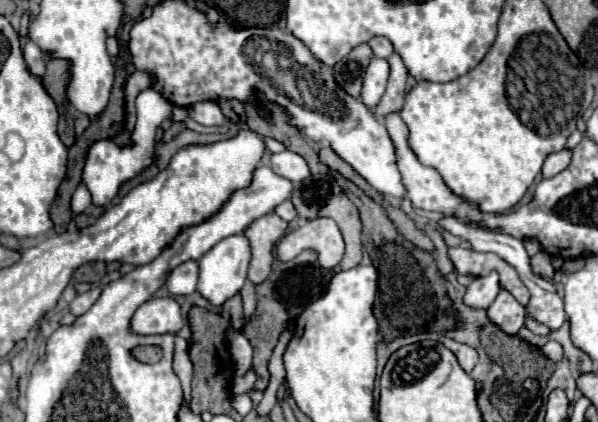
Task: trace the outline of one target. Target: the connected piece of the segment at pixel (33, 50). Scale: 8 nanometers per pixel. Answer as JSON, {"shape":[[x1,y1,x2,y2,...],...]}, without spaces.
{"shape":[[26,40,26,44,24,44,24,60,26,60,26,64,34,76,44,74,44,64,46,64,44,54,32,40]]}

